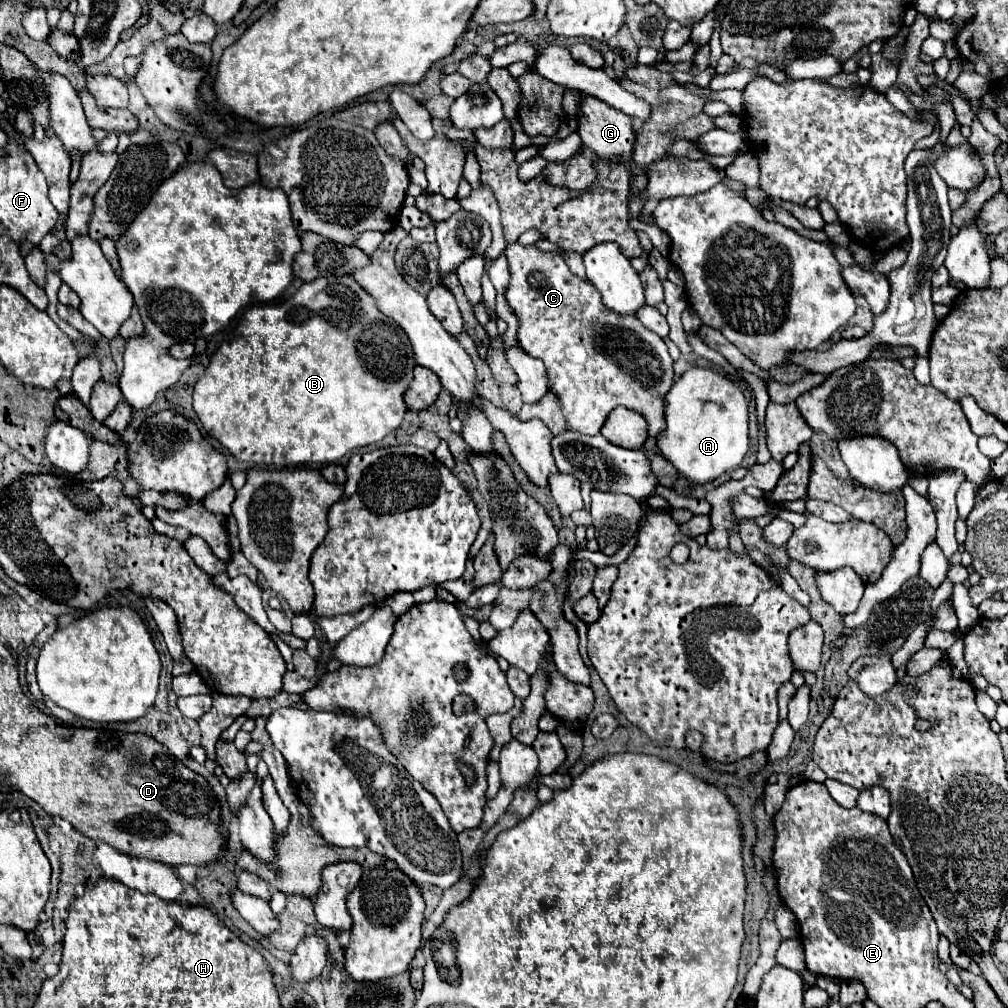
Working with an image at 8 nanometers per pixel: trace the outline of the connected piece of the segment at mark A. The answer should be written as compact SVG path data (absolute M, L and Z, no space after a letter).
M687 369L665 397L665 419L667 429L657 437L657 445L679 475L695 483L707 483L739 467L749 451L749 403L743 387L715 369Z

